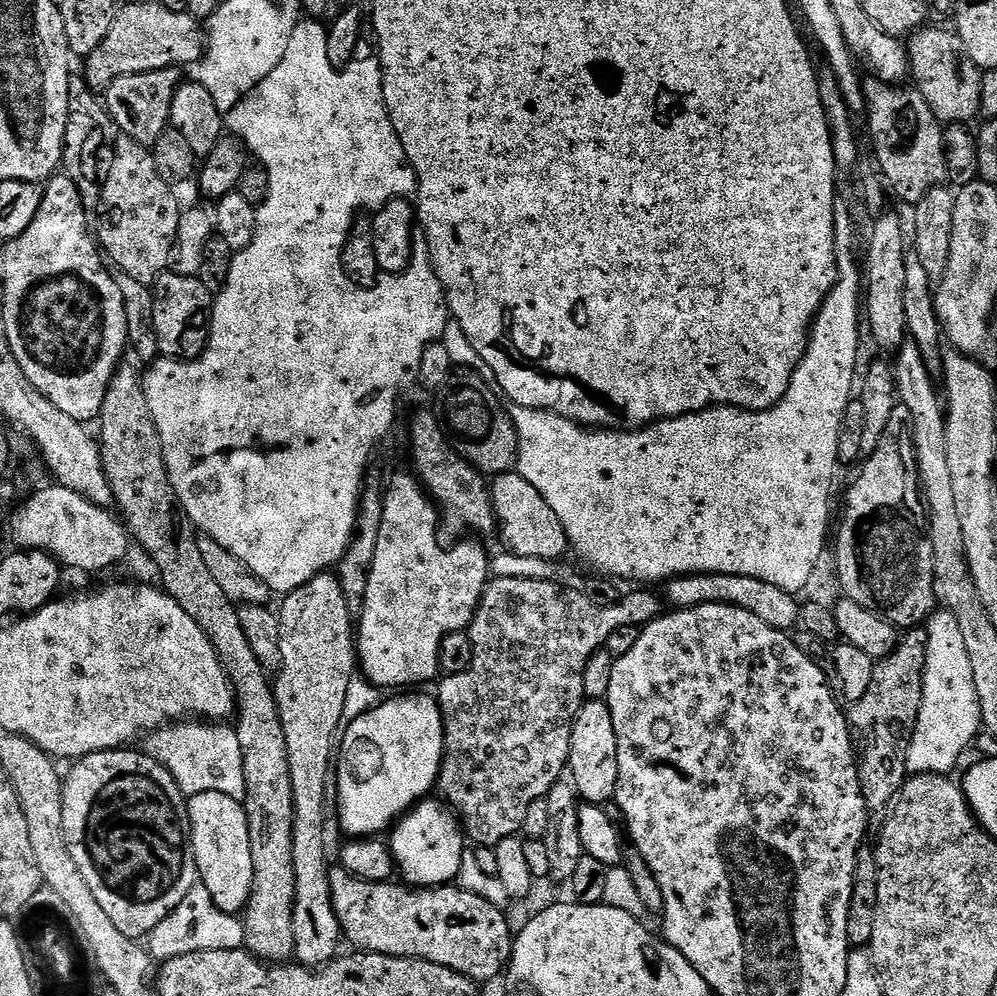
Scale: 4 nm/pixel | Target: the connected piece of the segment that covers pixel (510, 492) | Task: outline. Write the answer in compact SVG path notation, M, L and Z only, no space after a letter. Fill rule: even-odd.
M519 471L503 472L495 477L490 484L492 501L496 510L498 536L504 539L503 547L514 554L522 554L522 558L546 558L557 562L563 561L564 555L569 555L570 543L568 534L558 514L550 510L546 498L526 482Z

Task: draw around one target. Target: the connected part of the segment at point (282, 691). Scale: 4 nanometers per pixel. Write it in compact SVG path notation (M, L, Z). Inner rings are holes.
M332 574L315 576L298 590L283 597L284 605L278 608L282 630L282 662L274 680L276 705L286 734L286 754L290 758L290 786L294 788L294 957L295 963L305 968L318 968L335 960L341 951L342 933L336 911L332 905L328 874L328 848L324 845L324 811L330 808L330 780L328 771L334 768L334 753L338 748L338 733L342 728L342 710L352 676L358 672L358 640L354 635L354 614L348 609L346 594L339 579Z

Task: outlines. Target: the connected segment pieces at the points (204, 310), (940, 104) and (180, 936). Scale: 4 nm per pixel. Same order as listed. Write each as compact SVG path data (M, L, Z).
M165 270L155 282L154 330L156 347L165 357L177 360L198 360L208 349L212 333L214 293L206 290L199 276L183 276L175 270Z
M932 27L921 28L906 44L911 67L920 78L918 91L922 98L926 98L930 110L934 110L941 124L967 125L968 120L981 115L980 89L974 86L974 80L972 84L972 75L977 75L978 69L966 58L959 39L951 31L943 32L940 28Z
M193 890L178 902L169 916L147 937L148 955L153 961L163 962L198 950L234 950L242 944L242 920L239 915L223 912L214 906L208 893Z

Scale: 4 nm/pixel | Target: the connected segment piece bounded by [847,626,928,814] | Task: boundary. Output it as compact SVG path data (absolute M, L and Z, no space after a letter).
M917 626L905 636L908 637L905 640L903 637L889 656L876 661L874 682L870 682L870 690L866 690L866 694L862 694L859 702L851 705L847 713L858 757L862 794L872 814L880 811L883 813L891 805L910 775L908 751L913 743L912 735L922 706L928 633L923 627Z

